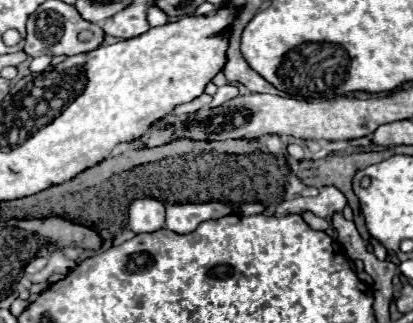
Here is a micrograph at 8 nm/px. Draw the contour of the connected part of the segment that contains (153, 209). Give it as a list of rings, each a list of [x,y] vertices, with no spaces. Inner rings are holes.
[[[138,198],[128,206],[128,226],[132,232],[156,232],[164,228],[164,204],[156,198]]]

